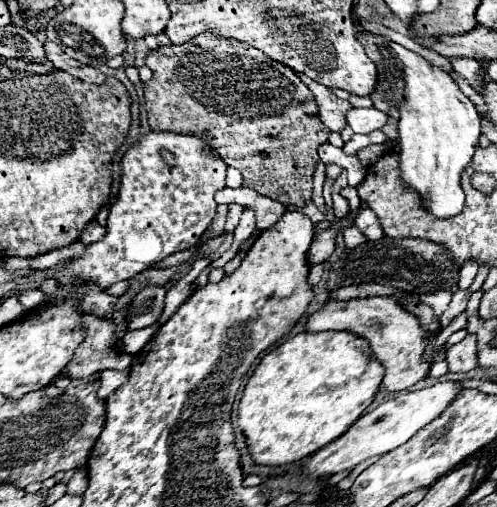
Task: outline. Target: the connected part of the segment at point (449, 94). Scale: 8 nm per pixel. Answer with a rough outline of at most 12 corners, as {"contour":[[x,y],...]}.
{"contour":[[397,43],[398,170],[436,218],[464,206],[480,116]]}

